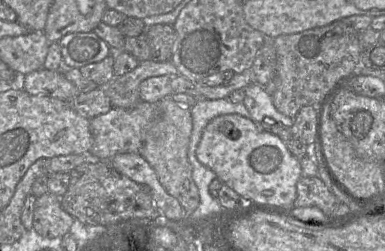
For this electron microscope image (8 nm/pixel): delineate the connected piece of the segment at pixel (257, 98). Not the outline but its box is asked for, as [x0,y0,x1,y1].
[243,83,294,127]

